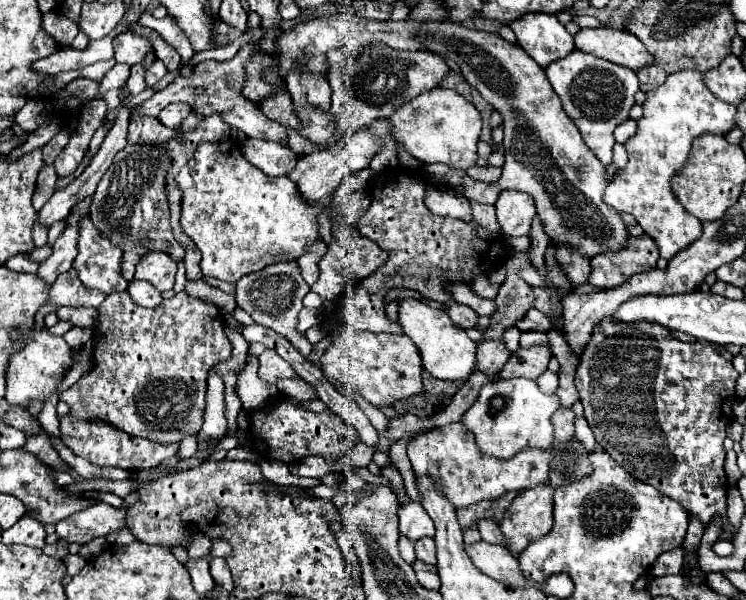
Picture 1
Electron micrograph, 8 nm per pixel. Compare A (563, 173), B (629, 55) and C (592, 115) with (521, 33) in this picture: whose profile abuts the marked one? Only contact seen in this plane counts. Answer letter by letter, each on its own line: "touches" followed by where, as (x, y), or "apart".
A: touches (530, 55)
B: touches (573, 42)
C: touches (559, 59)

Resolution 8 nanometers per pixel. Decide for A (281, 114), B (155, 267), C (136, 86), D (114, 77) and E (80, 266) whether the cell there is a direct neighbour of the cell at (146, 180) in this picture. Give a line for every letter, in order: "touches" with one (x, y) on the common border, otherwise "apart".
A: apart
B: touches (153, 251)
C: apart
D: apart
E: touches (112, 244)

